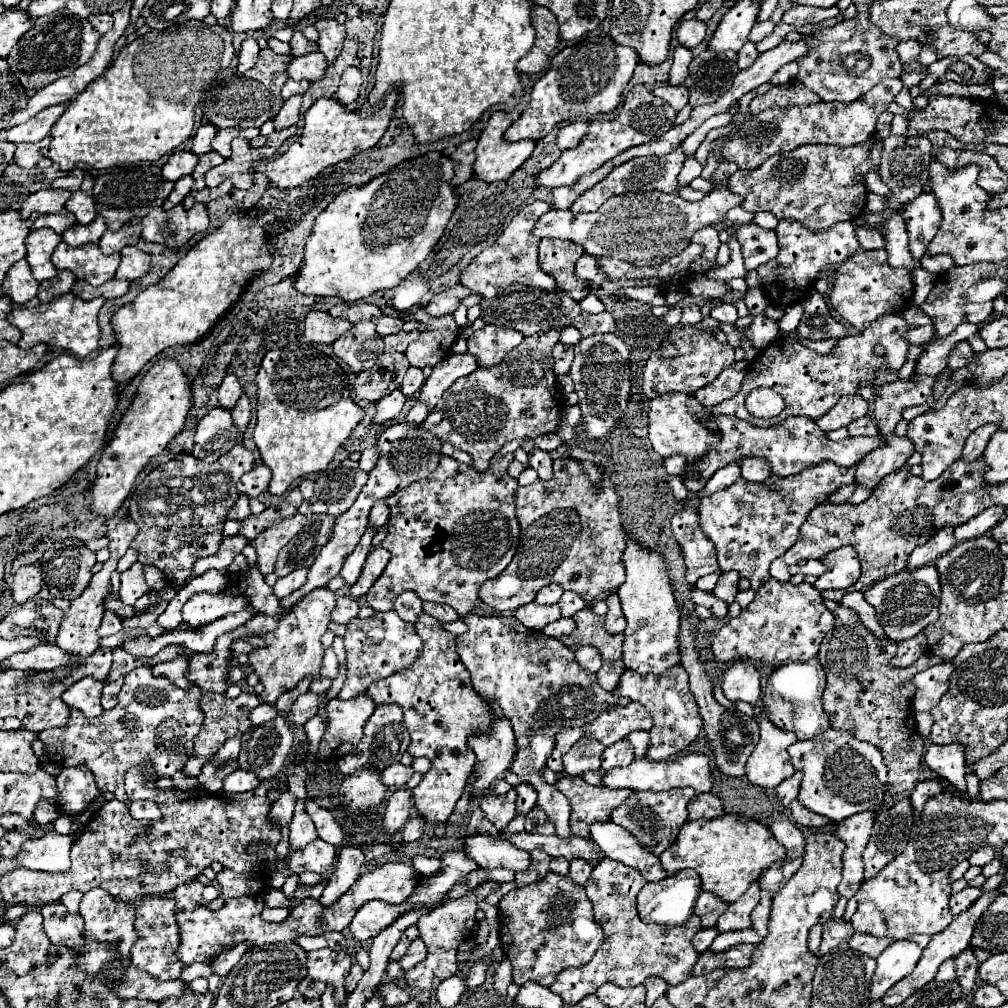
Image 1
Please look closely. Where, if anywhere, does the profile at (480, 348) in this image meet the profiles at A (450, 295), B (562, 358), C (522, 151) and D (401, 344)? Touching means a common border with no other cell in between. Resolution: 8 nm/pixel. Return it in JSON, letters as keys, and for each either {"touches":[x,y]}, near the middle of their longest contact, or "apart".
{"A":"apart","B":"apart","C":"apart","D":"apart"}

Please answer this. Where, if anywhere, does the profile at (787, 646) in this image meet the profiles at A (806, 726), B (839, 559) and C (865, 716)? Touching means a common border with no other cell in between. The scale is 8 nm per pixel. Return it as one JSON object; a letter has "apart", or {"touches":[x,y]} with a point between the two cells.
{"A":{"touches":[797,661]},"B":{"touches":[816,588]},"C":{"touches":[828,631]}}

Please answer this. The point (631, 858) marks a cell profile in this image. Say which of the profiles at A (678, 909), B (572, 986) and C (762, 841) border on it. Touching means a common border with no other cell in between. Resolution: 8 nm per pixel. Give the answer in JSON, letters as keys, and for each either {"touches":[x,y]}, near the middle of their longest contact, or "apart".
{"A":{"touches":[658,879]},"B":{"touches":[628,866]},"C":{"touches":[662,866]}}

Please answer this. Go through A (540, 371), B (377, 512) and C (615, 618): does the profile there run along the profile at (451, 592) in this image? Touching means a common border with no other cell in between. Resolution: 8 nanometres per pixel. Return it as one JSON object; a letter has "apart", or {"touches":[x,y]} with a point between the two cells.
{"A":{"touches":[477,470]},"B":{"touches":[389,511]},"C":"apart"}

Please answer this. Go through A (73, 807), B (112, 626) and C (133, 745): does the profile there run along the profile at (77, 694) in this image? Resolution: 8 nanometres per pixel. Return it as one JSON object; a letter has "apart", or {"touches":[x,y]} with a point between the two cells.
{"A":"apart","B":"apart","C":{"touches":[86,715]}}

